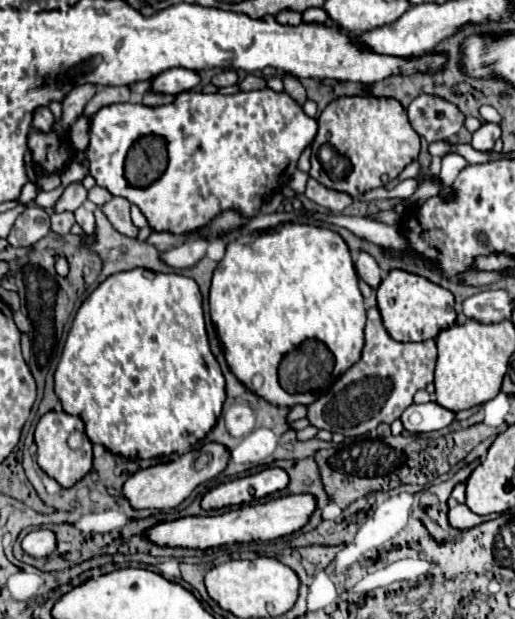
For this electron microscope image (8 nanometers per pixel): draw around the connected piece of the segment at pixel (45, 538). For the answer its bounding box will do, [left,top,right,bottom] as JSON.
[23,528,56,558]

